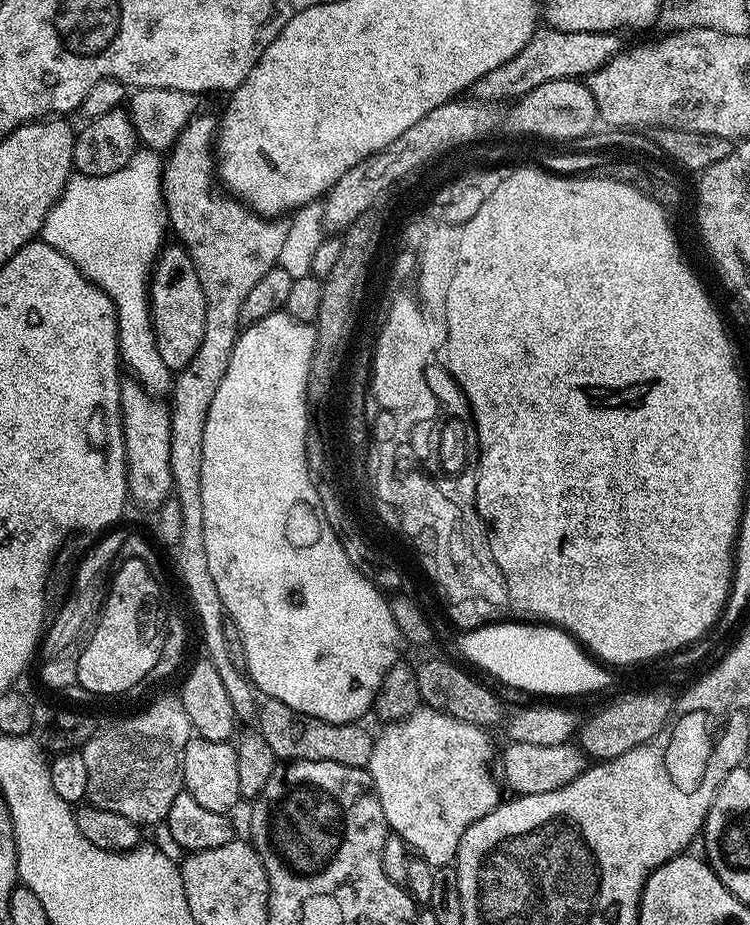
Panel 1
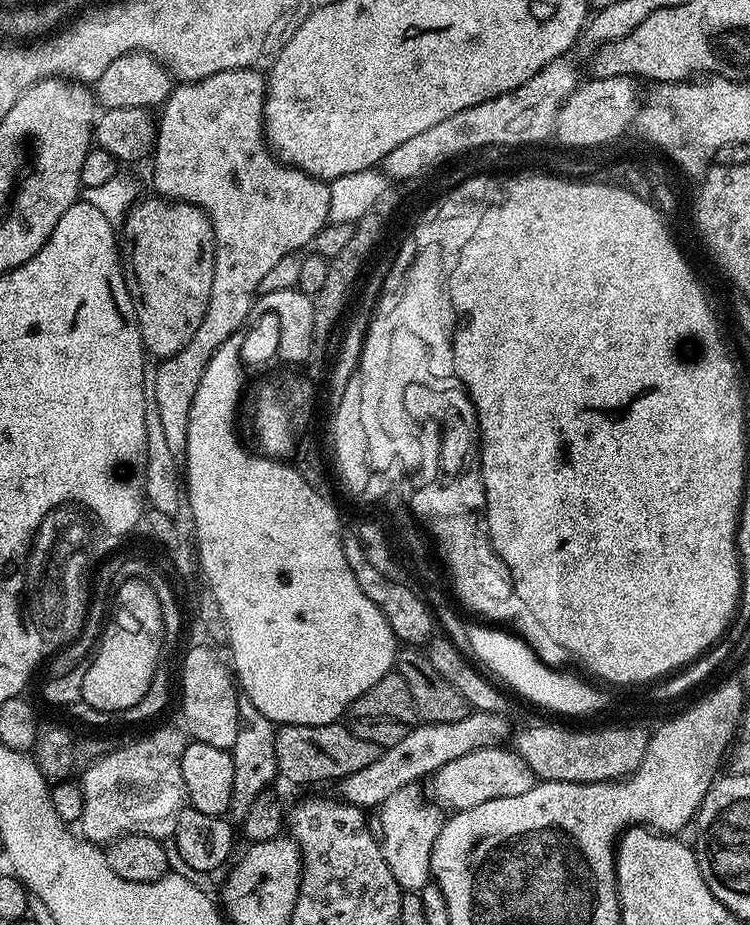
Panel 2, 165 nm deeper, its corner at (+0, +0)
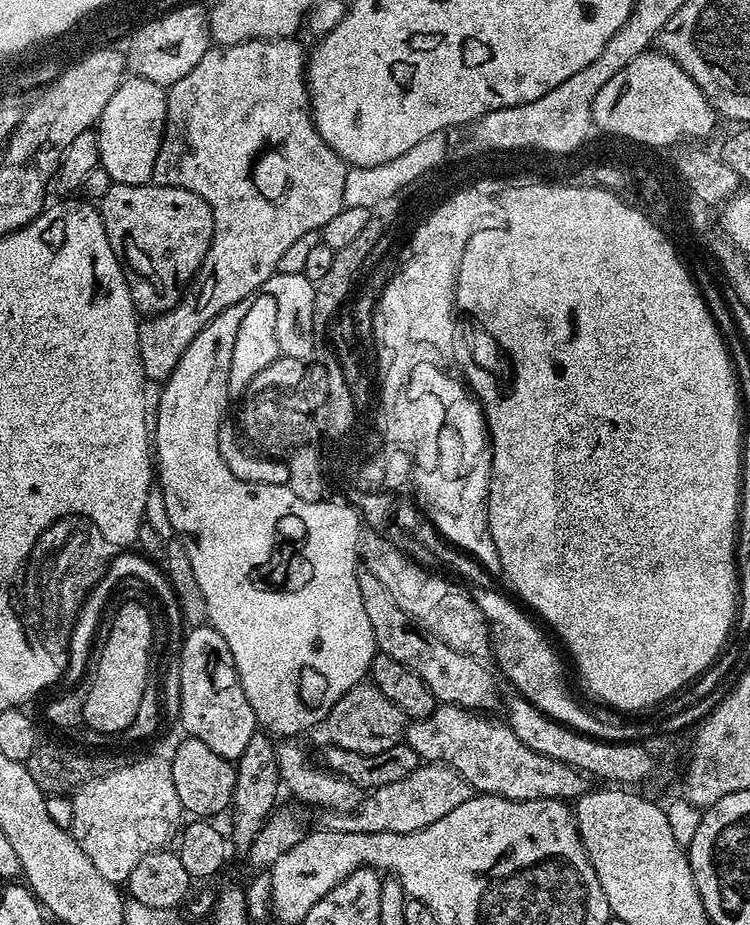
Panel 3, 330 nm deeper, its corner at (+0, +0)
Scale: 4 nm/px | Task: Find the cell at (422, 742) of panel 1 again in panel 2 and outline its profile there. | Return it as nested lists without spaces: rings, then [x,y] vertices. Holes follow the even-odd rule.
[[[413,786],[398,790],[398,794],[390,794],[386,802],[381,804],[378,809],[378,822],[382,826],[382,838],[380,839],[380,848],[386,858],[386,866],[390,866],[390,874],[394,874],[394,882],[405,893],[419,893],[430,882],[432,867],[430,866],[430,854],[434,850],[434,842],[442,830],[446,816],[435,803],[427,802],[423,804],[420,801],[419,787]]]

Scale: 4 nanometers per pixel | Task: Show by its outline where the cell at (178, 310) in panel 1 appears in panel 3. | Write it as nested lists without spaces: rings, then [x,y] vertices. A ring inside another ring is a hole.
[[[149,182],[146,184],[112,184],[110,190],[106,190],[106,194],[99,197],[98,207],[100,209],[100,217],[102,218],[102,226],[106,230],[106,238],[114,250],[114,254],[120,259],[124,277],[130,290],[130,298],[134,302],[137,313],[157,316],[163,312],[169,312],[179,302],[189,285],[191,285],[197,270],[202,266],[204,256],[210,250],[210,242],[214,234],[214,218],[212,217],[210,206],[198,194],[194,194],[185,188],[164,188],[160,184]]]

